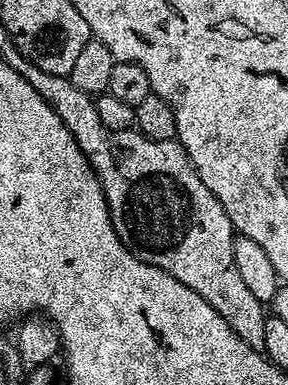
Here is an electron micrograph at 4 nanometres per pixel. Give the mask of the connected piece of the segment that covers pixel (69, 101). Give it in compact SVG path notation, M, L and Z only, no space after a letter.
M34 63L20 64L20 73L59 113L63 125L75 137L99 177L115 233L143 262L155 265L171 277L195 289L247 345L263 352L266 308L250 291L235 269L235 232L231 217L219 205L215 193L203 185L195 165L176 139L155 141L136 129L112 131L99 121L94 96L75 89L64 75L48 75Z

